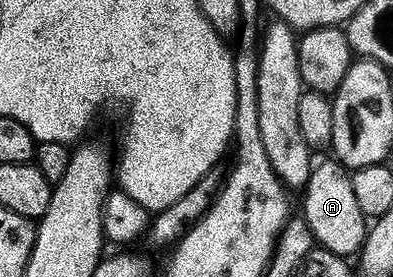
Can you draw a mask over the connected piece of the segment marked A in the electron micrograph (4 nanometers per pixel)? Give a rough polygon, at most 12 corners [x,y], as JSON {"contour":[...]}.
{"contour":[[311,169],[301,216],[316,245],[344,258],[363,246],[369,220],[348,169]]}

